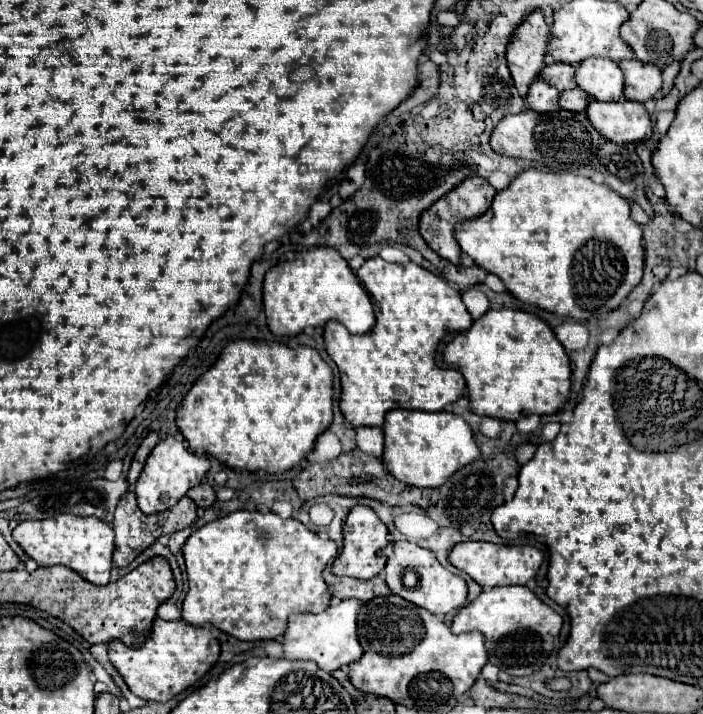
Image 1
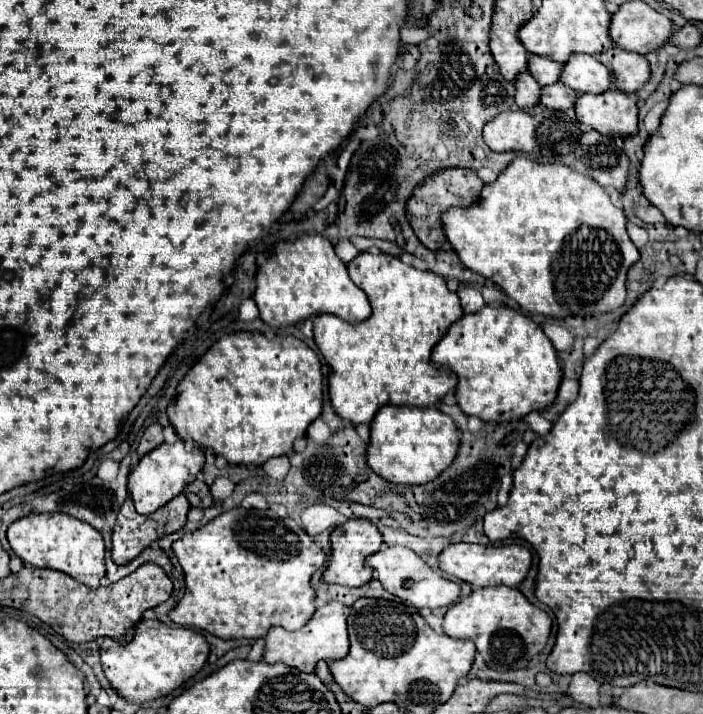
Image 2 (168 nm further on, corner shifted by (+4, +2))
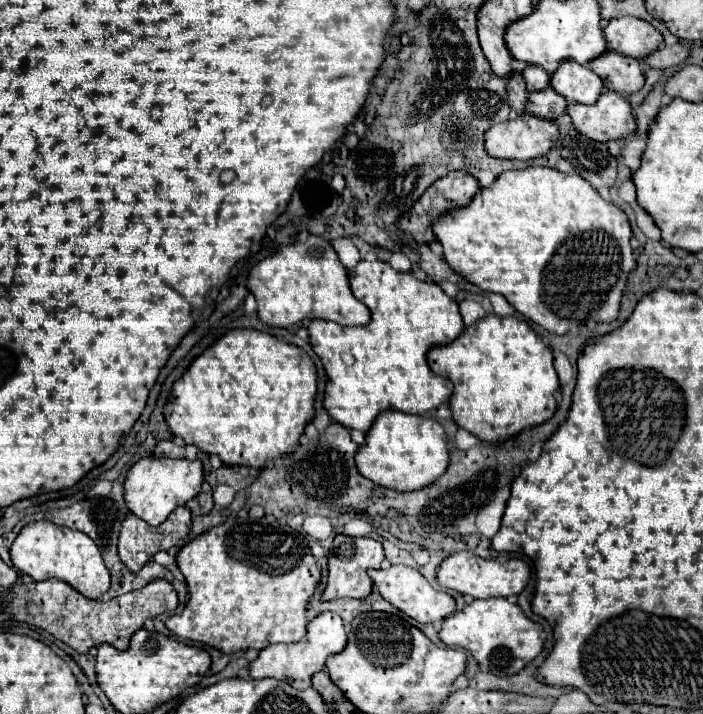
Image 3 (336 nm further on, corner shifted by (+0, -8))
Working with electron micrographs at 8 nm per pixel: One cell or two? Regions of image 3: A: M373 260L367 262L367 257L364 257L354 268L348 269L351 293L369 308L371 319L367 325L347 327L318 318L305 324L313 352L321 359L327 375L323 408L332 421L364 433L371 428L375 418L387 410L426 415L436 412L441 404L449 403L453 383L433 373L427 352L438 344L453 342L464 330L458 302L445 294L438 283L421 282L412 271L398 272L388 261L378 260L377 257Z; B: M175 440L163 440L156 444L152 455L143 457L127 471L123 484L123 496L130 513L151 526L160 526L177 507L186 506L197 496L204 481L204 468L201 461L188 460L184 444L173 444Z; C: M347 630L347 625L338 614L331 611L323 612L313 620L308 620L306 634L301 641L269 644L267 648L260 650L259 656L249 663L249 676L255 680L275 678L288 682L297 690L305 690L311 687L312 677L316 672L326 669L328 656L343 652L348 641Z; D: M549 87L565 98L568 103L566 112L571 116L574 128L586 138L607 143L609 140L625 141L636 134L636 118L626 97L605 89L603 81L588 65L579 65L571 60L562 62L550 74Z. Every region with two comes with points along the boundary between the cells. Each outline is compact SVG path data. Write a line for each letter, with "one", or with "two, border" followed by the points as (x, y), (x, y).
A: one
B: two, border (152, 455), (156, 457), (184, 458)
C: one
D: two, border (604, 88), (593, 103), (568, 103)

